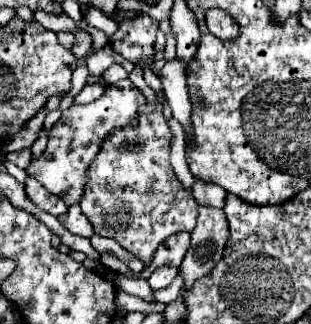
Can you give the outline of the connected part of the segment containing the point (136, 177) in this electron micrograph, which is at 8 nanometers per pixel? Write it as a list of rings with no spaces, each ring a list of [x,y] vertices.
[[[156,92],[158,102],[156,104],[144,104],[138,110],[138,124],[136,126],[124,126],[112,130],[104,142],[96,158],[88,166],[88,182],[84,196],[80,200],[80,208],[94,226],[94,232],[100,236],[114,238],[122,248],[132,252],[136,258],[144,260],[146,264],[152,262],[156,248],[172,234],[176,232],[190,232],[196,224],[198,204],[194,202],[192,194],[184,190],[176,174],[172,172],[170,164],[170,140],[172,132],[168,126],[168,118],[164,116],[162,108],[166,102],[166,96],[162,92]]]

